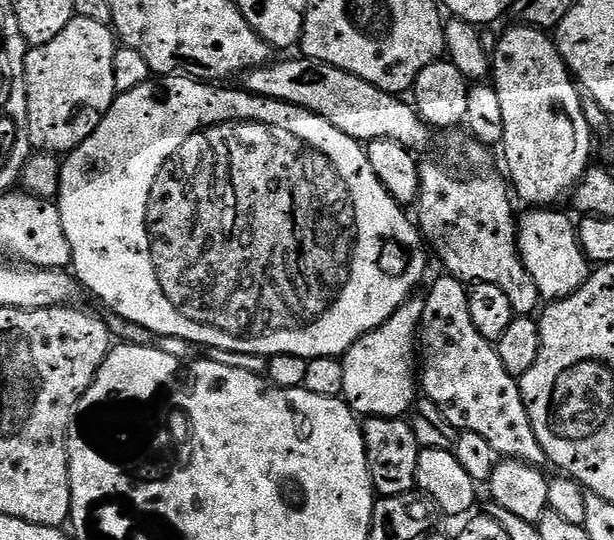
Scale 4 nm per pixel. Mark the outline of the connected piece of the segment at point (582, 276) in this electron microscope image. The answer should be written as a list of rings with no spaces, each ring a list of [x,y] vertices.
[[[531,208],[526,212],[528,214],[524,218],[522,215],[517,222],[521,260],[525,264],[529,276],[533,276],[533,284],[537,286],[537,292],[544,303],[550,304],[565,300],[569,296],[573,296],[573,292],[577,292],[585,284],[593,269],[592,263],[588,262],[579,243],[579,231],[576,223],[573,218],[571,222],[570,216],[562,214],[559,208]]]

